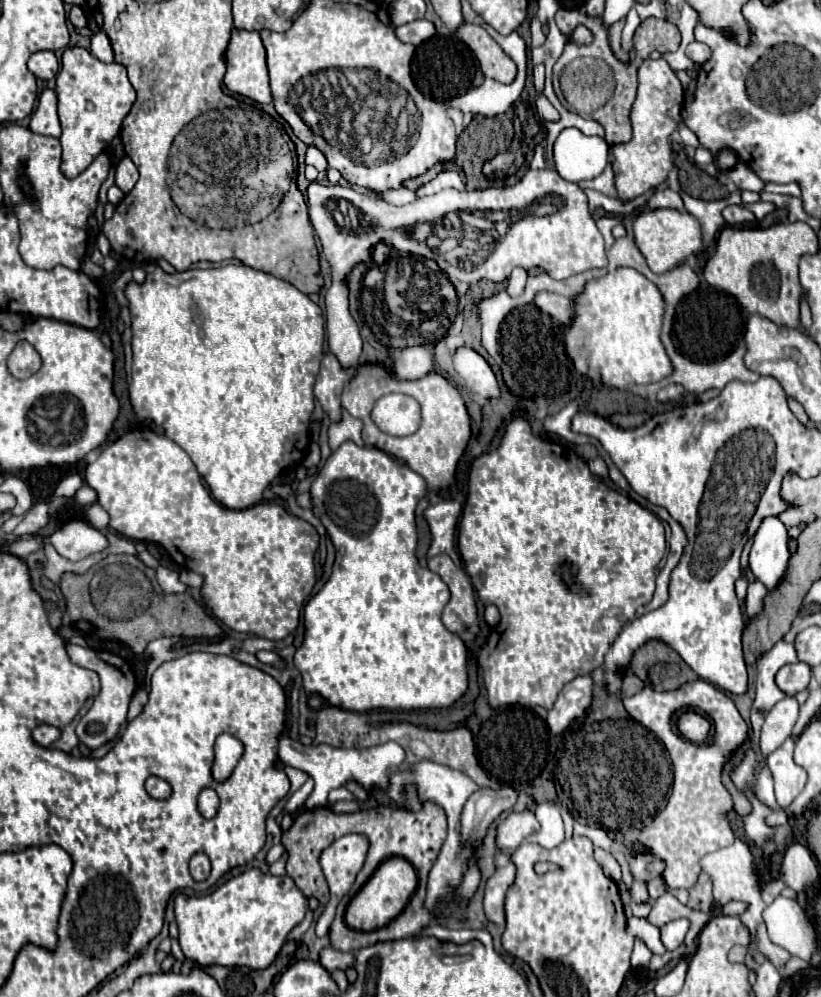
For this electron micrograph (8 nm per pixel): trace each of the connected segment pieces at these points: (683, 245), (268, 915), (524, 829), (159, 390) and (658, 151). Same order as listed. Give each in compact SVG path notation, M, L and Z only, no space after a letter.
M676 209L640 211L632 223L632 235L634 235L636 247L640 249L640 253L644 253L644 259L654 273L666 273L678 263L686 261L692 253L702 251L702 235L700 235L698 221L690 213L680 213Z
M248 869L232 877L224 885L220 885L214 893L193 897L187 897L182 893L176 895L174 913L180 929L178 941L186 959L198 963L200 967L248 965L252 969L266 969L274 961L282 945L286 943L288 933L304 919L306 897L300 893L300 889L294 885L294 881L288 875L274 877L274 875L262 873L260 869Z
M510 813L510 817L498 827L498 847L518 847L522 839L536 833L538 829L540 823L534 813Z
M224 265L218 269L188 269L174 275L168 275L160 267L154 269L154 273L146 275L144 283L130 281L126 285L126 299L128 309L132 317L132 383L130 383L130 401L134 407L134 413L138 417L152 419L156 425L160 425L166 435L176 441L192 459L196 465L200 477L208 485L212 497L220 501L228 509L246 509L262 499L262 491L266 485L288 465L302 461L306 449L294 449L300 437L306 437L310 415L314 411L314 395L312 387L320 369L322 361L322 343L324 343L324 317L320 307L302 291L298 291L288 281L276 279L274 275L266 275L262 271L256 271L246 265Z
M644 59L642 67L638 69L638 93L630 111L630 121L634 135L628 143L610 147L612 155L612 169L614 169L614 183L618 191L618 199L634 199L652 187L660 185L668 171L672 169L672 147L670 135L676 131L678 123L682 121L682 83L670 65L660 59Z

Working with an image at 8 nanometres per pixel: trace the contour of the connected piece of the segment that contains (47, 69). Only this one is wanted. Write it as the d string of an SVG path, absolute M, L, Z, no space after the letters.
M36 51L28 59L28 69L36 77L40 77L44 81L50 81L50 79L56 77L60 65L58 65L58 59L56 59L56 55L52 51Z

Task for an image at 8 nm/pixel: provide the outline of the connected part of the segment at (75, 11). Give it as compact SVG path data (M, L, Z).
M74 5L74 7L72 7L72 11L70 11L68 19L70 19L70 23L72 23L74 27L78 27L78 29L86 27L86 15L84 15L82 7L78 7L78 5Z

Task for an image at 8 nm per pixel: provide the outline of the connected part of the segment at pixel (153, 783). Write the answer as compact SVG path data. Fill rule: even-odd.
M150 777L148 795L154 797L154 799L166 799L170 795L170 785L160 777Z

